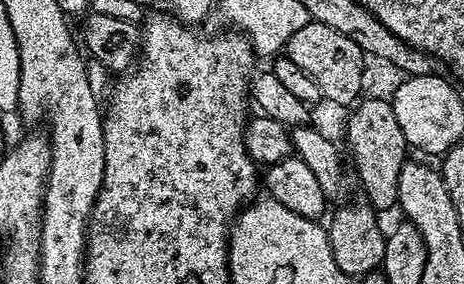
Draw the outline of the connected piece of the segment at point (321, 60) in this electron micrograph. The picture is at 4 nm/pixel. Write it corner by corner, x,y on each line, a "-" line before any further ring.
310,19
307,27
302,27
295,31
295,35
291,35
291,39
285,44
284,52
291,59
291,63
303,67
303,71
307,71
307,75
311,75
311,79
319,83
319,91
326,102
334,101
337,105
349,107
362,96
360,84
366,52
354,41
347,39
347,35
335,31
335,27
327,27

